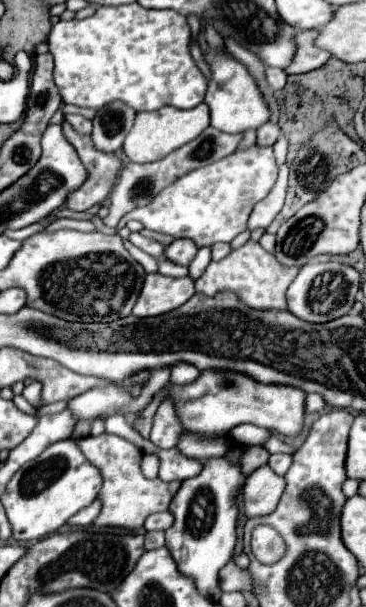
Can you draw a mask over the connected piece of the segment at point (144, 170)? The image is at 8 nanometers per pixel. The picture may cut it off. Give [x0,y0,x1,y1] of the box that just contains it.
[104,127,242,227]

